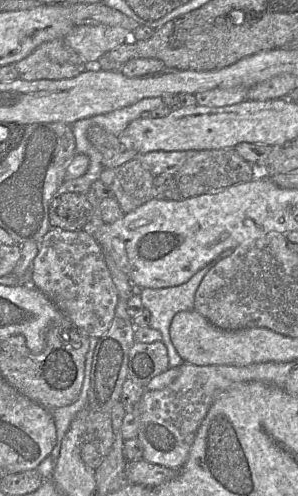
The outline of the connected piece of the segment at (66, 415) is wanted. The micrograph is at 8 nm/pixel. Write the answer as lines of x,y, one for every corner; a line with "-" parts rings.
88,349
84,363
84,378
78,398
67,406
56,408
50,411
56,428
56,444
47,458
50,458
54,462
54,467
60,453
61,441
66,434
72,419
80,410
87,407
93,355
94,350

